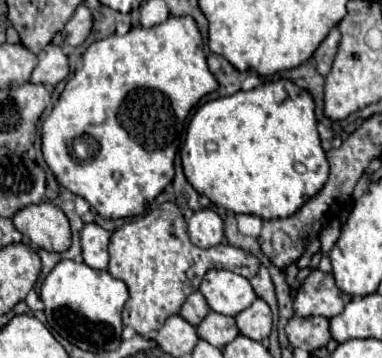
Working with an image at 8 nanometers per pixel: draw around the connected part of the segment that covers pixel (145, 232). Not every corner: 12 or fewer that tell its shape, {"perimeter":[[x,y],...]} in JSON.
{"perimeter":[[162,203],[110,237],[122,321],[158,331],[208,269],[250,279],[260,263],[228,243],[190,245]]}

